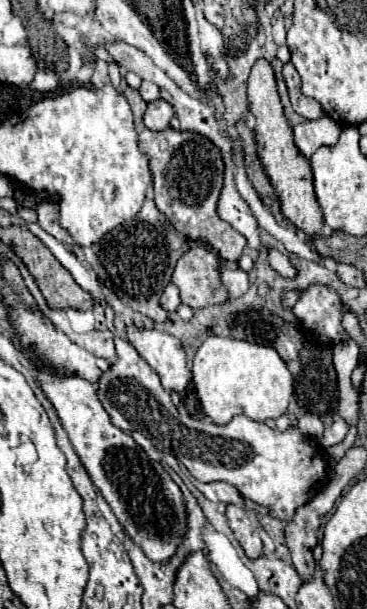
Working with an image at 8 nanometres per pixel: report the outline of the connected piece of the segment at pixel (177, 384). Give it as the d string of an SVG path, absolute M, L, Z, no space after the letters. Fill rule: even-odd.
M129 326L127 334L141 358L159 374L163 388L167 392L185 392L191 382L191 372L187 368L183 344L161 330L139 330Z

